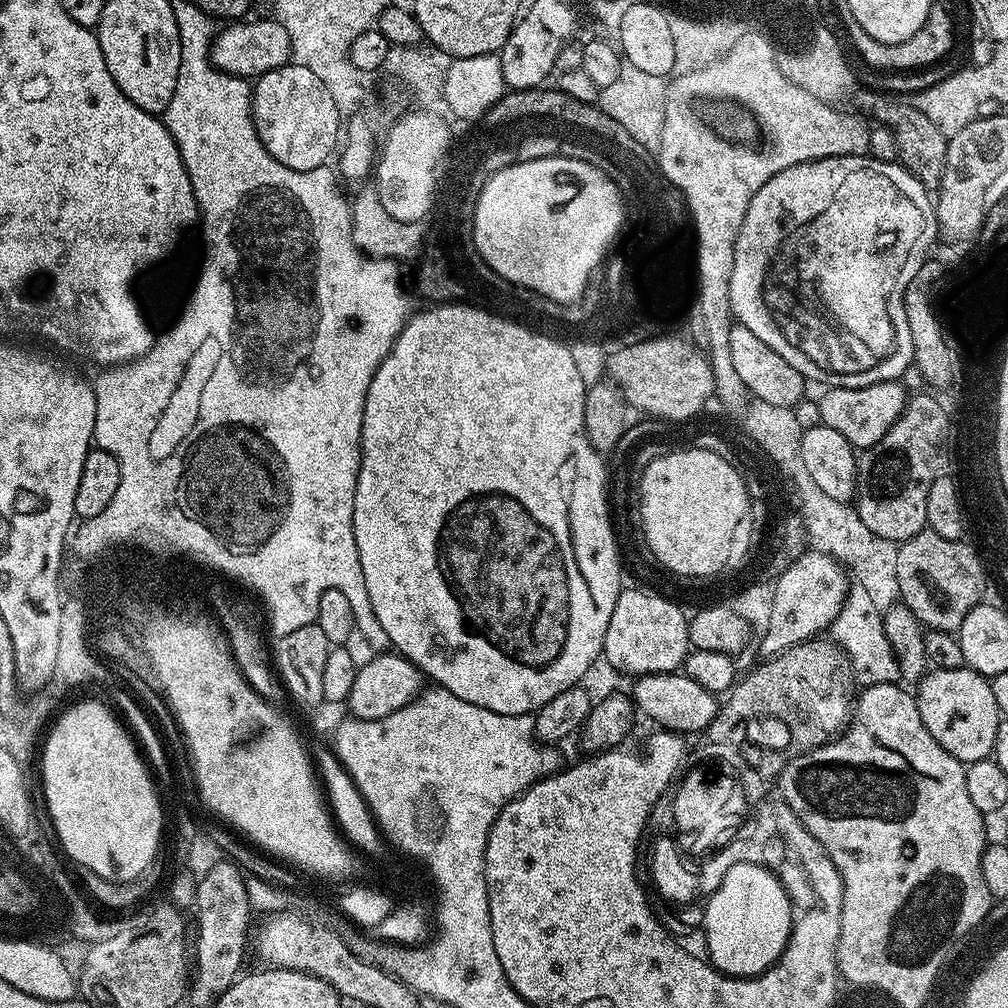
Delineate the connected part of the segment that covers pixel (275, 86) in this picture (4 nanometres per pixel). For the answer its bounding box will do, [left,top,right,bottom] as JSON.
[252,62,342,170]

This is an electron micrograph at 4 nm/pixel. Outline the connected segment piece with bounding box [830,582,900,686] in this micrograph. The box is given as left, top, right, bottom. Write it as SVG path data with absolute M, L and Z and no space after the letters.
M853 583L849 587L841 612L831 624L830 636L850 658L850 666L856 676L857 685L878 686L895 684L900 680L896 655L890 646L890 638L886 638L884 612L878 606L874 606L870 594L866 594L860 583Z

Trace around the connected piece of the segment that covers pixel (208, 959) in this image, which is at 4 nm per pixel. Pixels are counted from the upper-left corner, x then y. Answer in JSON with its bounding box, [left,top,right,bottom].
[188,859,254,1006]

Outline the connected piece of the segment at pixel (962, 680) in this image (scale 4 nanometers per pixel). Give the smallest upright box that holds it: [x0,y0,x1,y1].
[914,666,1002,766]

